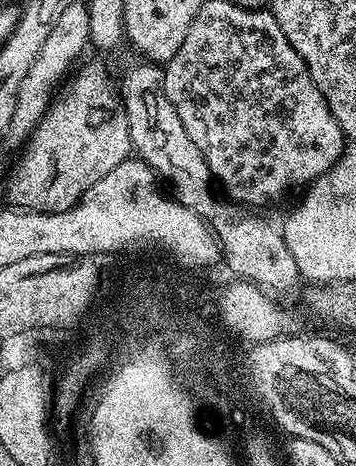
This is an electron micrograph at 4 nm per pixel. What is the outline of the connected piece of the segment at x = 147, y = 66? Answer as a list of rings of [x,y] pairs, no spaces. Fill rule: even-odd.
[[[149,60],[137,61],[123,72],[122,82],[120,78],[122,107],[128,116],[133,153],[147,162],[159,179],[166,181],[167,178],[171,186],[169,189],[178,201],[206,221],[218,239],[224,262],[226,258],[234,273],[231,275],[255,282],[263,290],[278,296],[292,293],[300,283],[300,275],[281,229],[273,226],[268,219],[261,218],[258,215],[261,213],[251,212],[245,205],[214,195],[214,173],[208,168],[204,156],[200,156],[200,148],[192,144],[180,116],[176,116],[176,108],[172,108],[172,100],[168,100],[164,92],[163,67]]]

